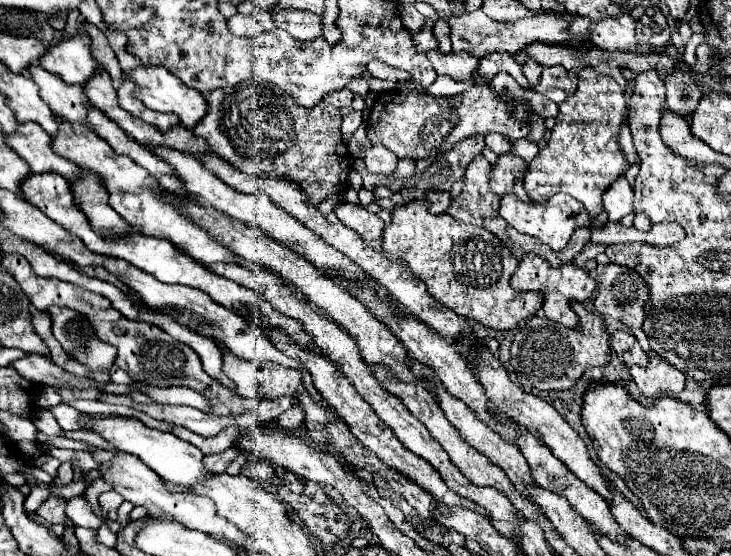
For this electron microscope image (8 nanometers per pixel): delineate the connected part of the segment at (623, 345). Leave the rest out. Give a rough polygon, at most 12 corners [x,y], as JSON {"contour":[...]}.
{"contour":[[617,330],[611,348],[621,358],[635,342],[631,332]]}

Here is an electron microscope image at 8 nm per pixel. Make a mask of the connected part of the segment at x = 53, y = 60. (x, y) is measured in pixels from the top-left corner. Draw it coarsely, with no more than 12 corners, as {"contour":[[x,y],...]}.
{"contour":[[77,34],[43,56],[41,66],[81,86],[101,70],[91,38]]}

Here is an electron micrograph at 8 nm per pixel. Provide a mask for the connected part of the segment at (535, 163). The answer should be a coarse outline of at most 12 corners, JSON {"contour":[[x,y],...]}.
{"contour":[[577,76],[551,140],[529,162],[531,200],[563,192],[595,218],[627,166],[627,100]]}

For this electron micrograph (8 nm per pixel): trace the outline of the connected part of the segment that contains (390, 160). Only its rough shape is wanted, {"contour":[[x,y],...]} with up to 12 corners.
{"contour":[[371,146],[363,156],[367,170],[391,176],[399,158],[383,146]]}

